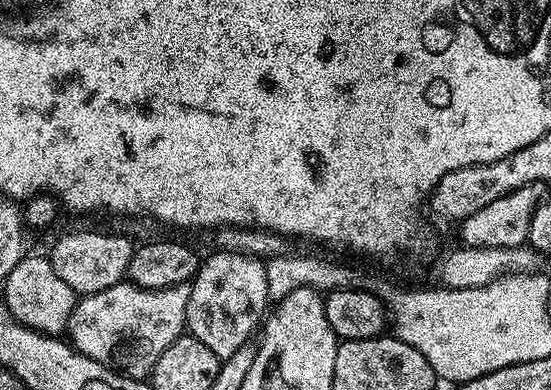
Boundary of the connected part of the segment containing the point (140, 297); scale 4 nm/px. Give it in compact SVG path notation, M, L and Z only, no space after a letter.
M125 280L119 286L83 295L70 316L66 334L71 345L81 354L98 361L122 337L154 340L157 349L160 346L170 348L170 344L174 344L174 340L178 340L185 333L187 303L187 285L171 286L165 290L144 290L141 286L134 286Z

